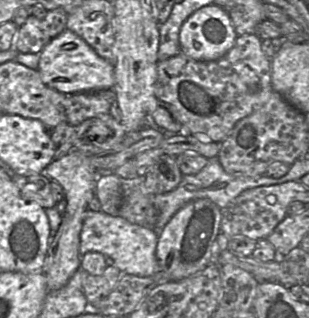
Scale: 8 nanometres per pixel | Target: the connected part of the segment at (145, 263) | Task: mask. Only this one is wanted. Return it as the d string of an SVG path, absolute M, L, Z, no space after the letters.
M88 209L85 213L79 241L79 253L100 252L113 260L113 266L124 274L150 276L160 270L156 258L158 235L153 228L130 223L120 216Z

